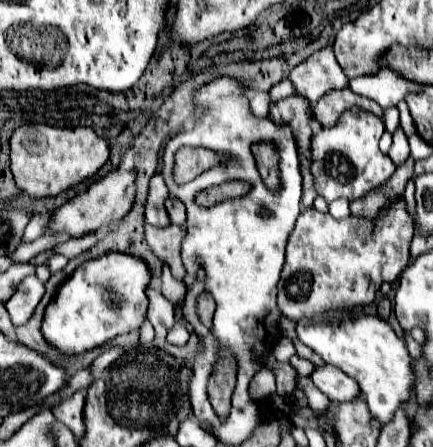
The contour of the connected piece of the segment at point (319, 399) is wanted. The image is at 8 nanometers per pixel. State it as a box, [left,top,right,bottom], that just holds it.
[298,378,330,414]

